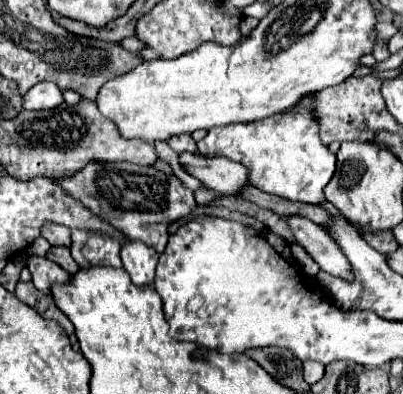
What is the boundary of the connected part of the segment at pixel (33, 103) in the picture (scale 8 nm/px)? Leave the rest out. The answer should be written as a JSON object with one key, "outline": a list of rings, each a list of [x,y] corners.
{"outline":[[[39,83],[33,85],[25,97],[23,97],[23,107],[27,111],[41,111],[41,109],[55,109],[57,105],[63,103],[63,93],[55,83]]]}

